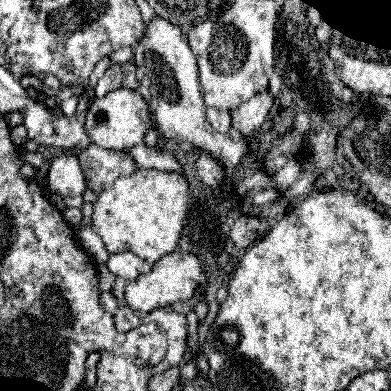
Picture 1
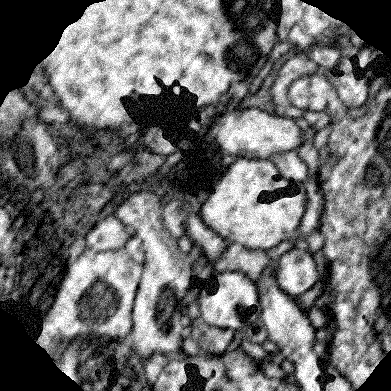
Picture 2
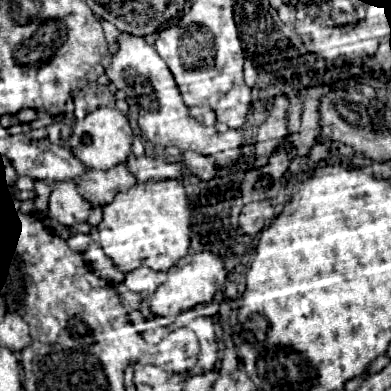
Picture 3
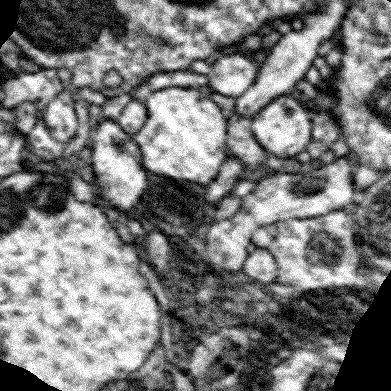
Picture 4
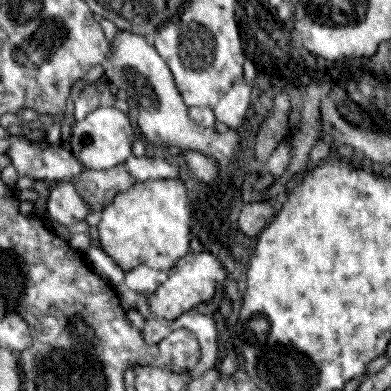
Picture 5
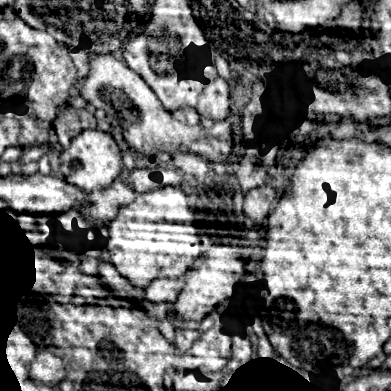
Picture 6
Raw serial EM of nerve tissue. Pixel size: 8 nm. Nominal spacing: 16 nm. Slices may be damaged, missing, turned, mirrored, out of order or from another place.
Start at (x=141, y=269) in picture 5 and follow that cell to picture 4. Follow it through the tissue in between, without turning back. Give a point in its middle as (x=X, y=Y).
(x=134, y=115)

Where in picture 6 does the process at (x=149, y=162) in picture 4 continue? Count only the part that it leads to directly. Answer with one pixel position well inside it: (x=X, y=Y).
(x=157, y=236)

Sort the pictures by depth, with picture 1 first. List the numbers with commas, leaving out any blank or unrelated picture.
1, 5, 3, 6, 2, 4

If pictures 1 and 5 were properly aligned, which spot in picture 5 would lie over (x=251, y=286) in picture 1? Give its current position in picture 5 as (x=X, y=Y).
(x=269, y=272)

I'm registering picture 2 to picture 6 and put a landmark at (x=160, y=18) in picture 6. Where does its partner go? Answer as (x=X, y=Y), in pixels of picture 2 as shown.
(x=73, y=328)

